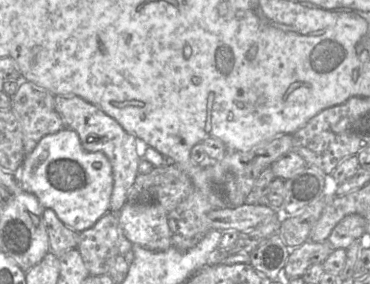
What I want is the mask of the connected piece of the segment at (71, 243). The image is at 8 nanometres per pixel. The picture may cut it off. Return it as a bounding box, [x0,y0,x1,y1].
[43,208,79,258]

